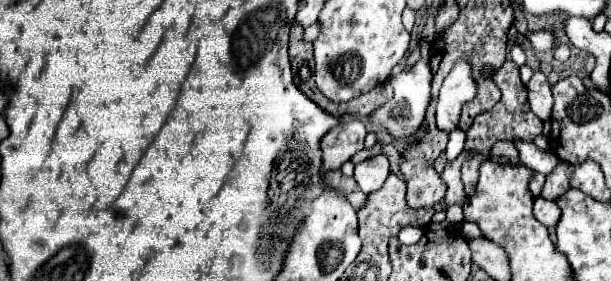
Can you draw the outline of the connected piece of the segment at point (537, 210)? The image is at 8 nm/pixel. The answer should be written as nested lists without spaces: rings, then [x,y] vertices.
[[[535,198],[535,206],[533,206],[533,214],[535,218],[545,224],[547,228],[549,226],[555,226],[559,222],[559,216],[561,216],[561,210],[555,202],[551,200],[545,200],[545,198]]]

